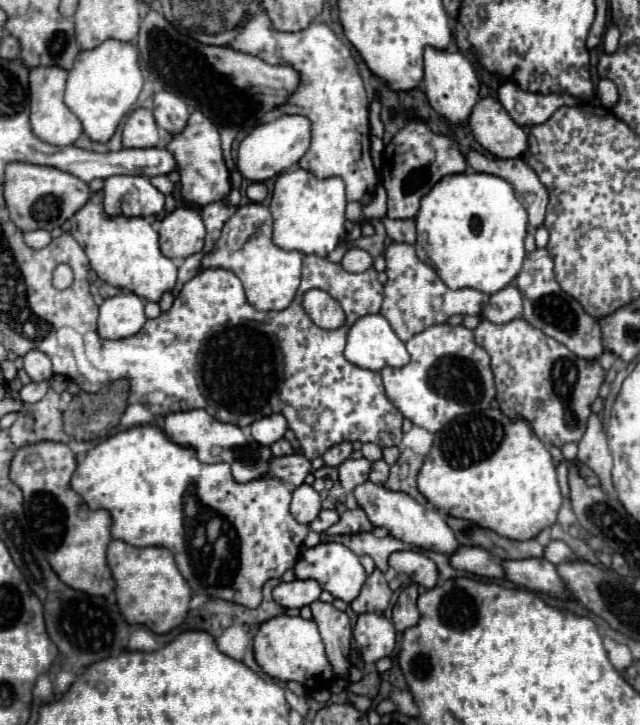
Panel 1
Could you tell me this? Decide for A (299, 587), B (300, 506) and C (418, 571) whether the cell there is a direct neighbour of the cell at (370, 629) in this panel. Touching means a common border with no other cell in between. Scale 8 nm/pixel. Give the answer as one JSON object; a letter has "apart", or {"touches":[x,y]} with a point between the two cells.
{"A":"apart","B":"apart","C":"apart"}

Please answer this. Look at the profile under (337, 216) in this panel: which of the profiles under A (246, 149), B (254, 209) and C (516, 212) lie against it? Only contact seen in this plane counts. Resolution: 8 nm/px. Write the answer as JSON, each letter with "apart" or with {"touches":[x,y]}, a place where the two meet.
{"A":{"touches":[285,170]},"B":{"touches":[272,236]},"C":"apart"}

